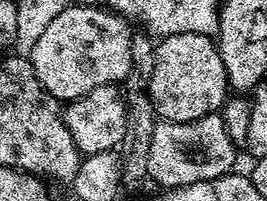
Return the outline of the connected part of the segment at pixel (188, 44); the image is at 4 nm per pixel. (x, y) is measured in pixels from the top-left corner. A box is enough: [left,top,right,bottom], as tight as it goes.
[149,33,231,121]

